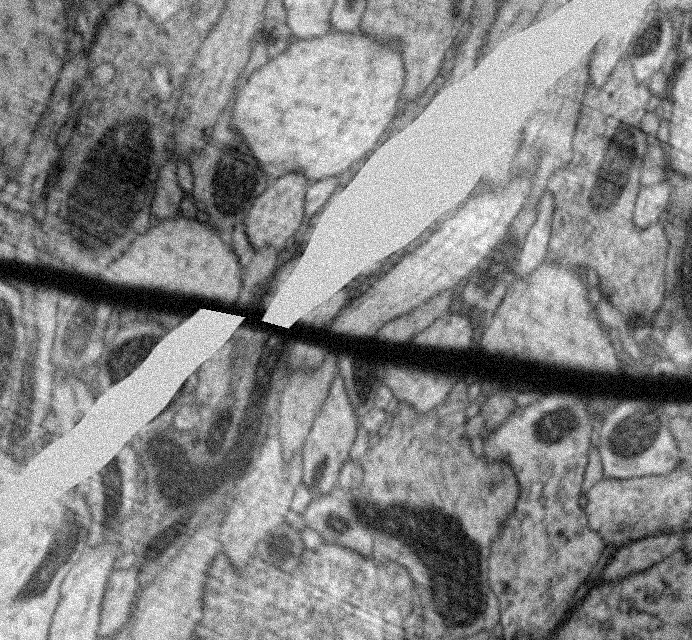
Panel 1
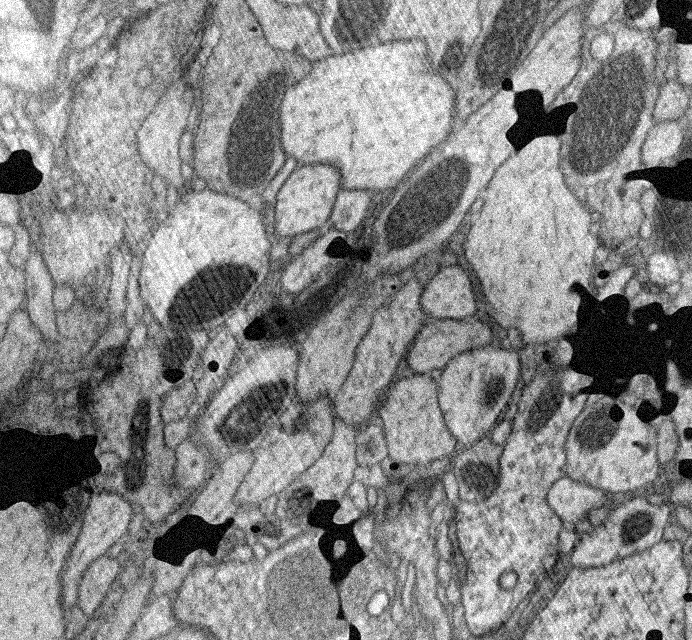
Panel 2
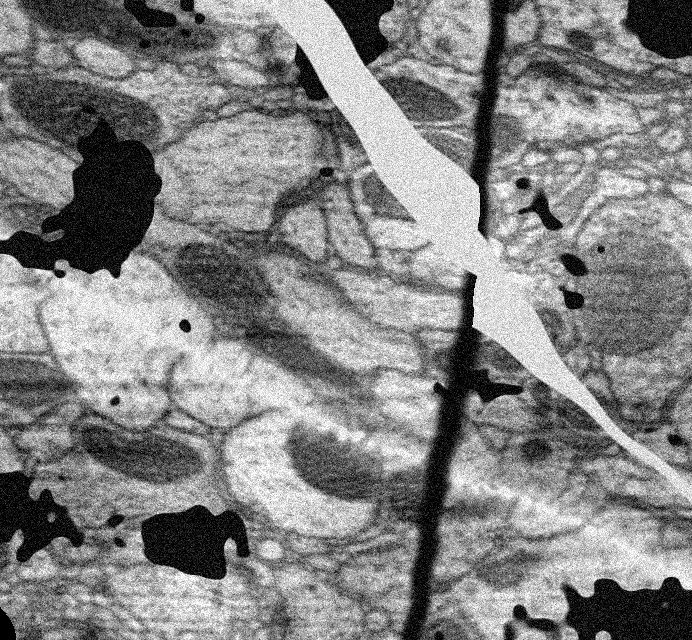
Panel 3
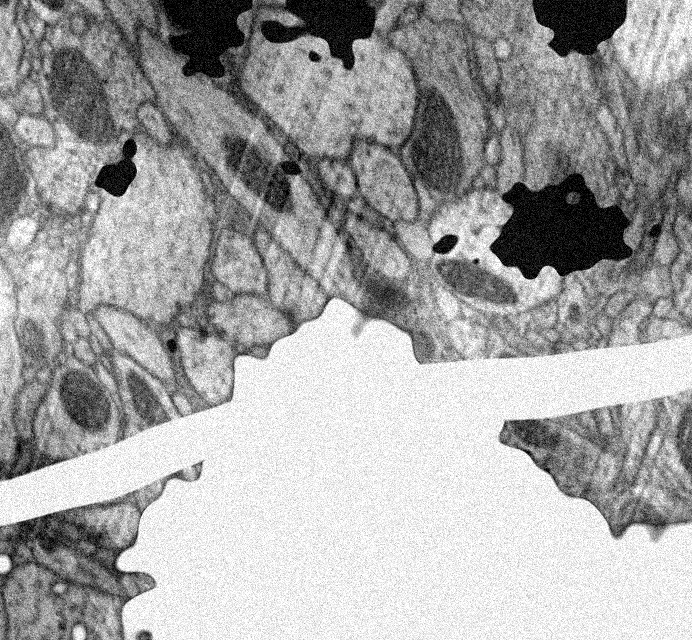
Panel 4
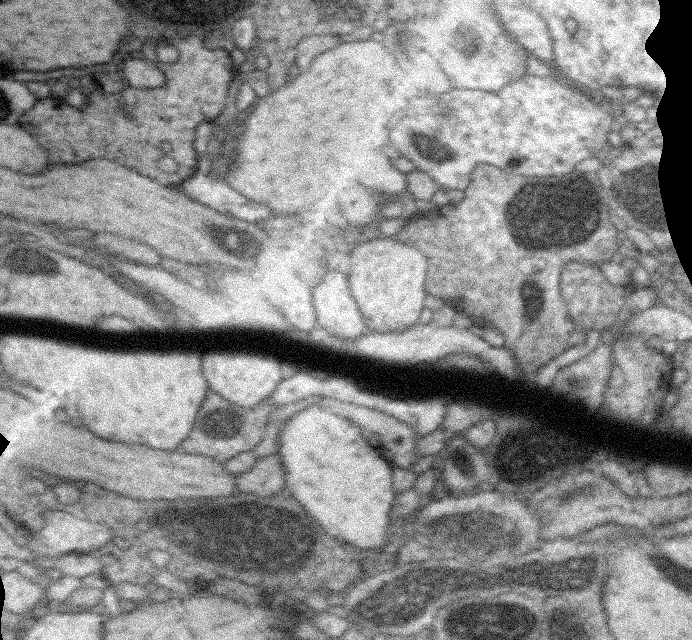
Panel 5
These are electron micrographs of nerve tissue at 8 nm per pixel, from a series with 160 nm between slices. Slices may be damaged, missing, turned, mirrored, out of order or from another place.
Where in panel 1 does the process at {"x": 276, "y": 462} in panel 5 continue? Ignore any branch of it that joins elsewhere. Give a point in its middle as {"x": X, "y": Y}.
{"x": 167, "y": 193}

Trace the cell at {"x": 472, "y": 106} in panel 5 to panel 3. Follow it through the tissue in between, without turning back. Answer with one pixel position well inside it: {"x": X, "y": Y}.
{"x": 553, "y": 110}

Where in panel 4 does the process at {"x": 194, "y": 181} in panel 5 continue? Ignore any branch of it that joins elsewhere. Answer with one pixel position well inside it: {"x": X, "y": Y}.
{"x": 152, "y": 119}

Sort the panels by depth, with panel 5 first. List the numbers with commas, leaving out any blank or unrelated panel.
5, 1, 4, 2, 3

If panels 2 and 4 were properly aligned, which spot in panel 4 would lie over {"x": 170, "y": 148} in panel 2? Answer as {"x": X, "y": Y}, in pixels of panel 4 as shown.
{"x": 518, "y": 136}

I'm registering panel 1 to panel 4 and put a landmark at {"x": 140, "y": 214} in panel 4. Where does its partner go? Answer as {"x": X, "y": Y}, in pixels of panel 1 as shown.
{"x": 556, "y": 309}

